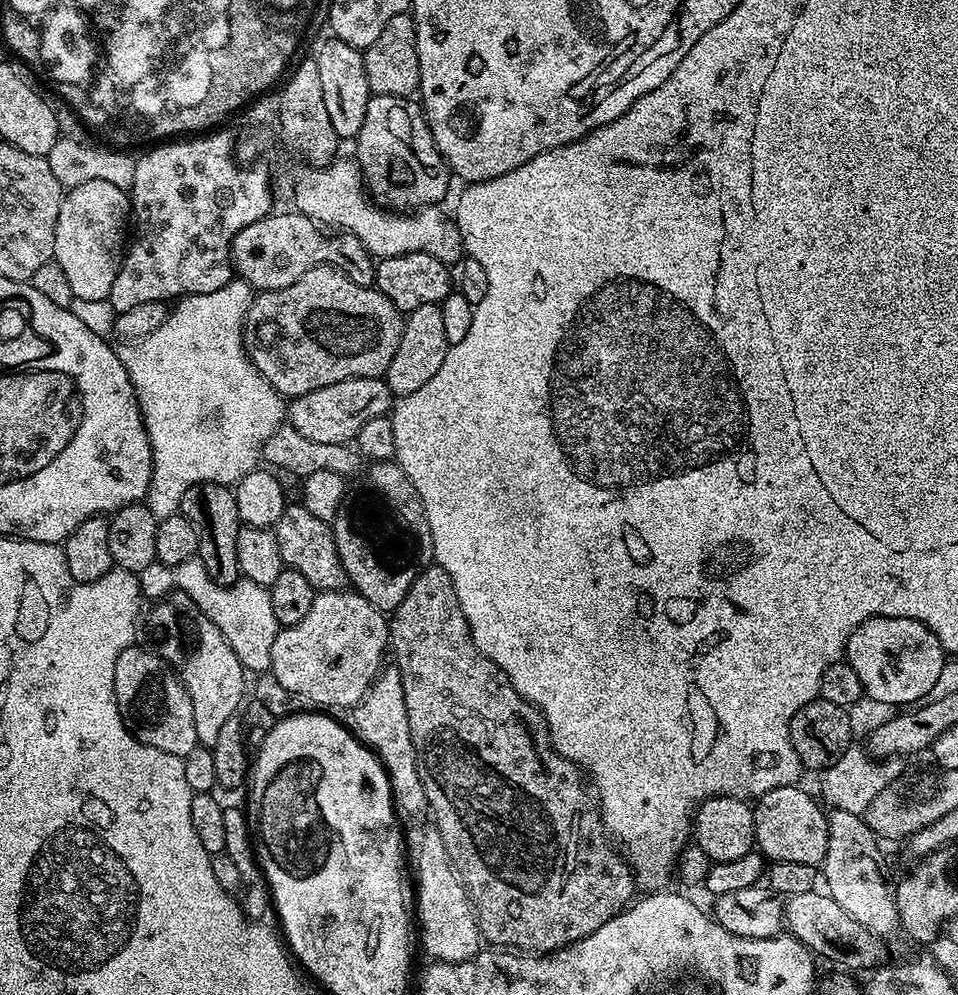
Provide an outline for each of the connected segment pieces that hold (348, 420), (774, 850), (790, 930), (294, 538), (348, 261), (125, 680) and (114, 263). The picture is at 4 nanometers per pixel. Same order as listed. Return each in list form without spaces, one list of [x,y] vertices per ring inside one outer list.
[[[375,376],[346,378],[295,397],[287,405],[286,420],[291,428],[302,434],[302,438],[310,438],[310,442],[348,444],[355,441],[358,430],[362,430],[370,418],[388,416],[393,407],[394,397],[388,389],[387,379]]]
[[[791,784],[770,790],[754,804],[755,847],[772,862],[800,862],[823,865],[828,841],[828,817],[815,795]]]
[[[815,890],[787,897],[784,902],[784,926],[787,935],[806,945],[813,957],[821,961],[829,960],[849,973],[859,974],[863,968],[875,970],[889,963],[888,948],[884,945],[887,943],[866,930],[862,922],[854,922],[854,918],[850,918],[850,914],[846,914],[846,910],[842,910],[842,906],[838,906],[827,891]]]
[[[303,503],[285,506],[282,518],[278,518],[274,525],[274,531],[284,567],[298,570],[298,574],[302,574],[302,578],[306,578],[306,582],[310,582],[317,592],[338,592],[349,587],[348,575],[346,570],[342,570],[330,525],[322,522],[322,518],[314,518]]]
[[[295,210],[273,211],[258,222],[250,222],[246,230],[238,230],[232,240],[235,275],[245,280],[257,293],[282,290],[302,278],[306,270],[317,268],[319,264],[341,268],[358,286],[371,288],[375,285],[377,261],[362,246],[362,242],[354,238],[354,234],[343,230],[329,234],[315,220]]]
[[[133,646],[118,654],[118,662],[114,666],[114,694],[120,717],[138,742],[182,758],[198,747],[194,706],[190,706],[190,694],[186,694],[179,676],[149,648]]]
[[[87,180],[82,182],[82,186],[74,186],[67,189],[64,194],[64,201],[58,210],[58,226],[54,230],[54,259],[58,266],[62,266],[62,271],[66,273],[66,279],[70,282],[70,290],[73,297],[77,300],[97,301],[98,299],[107,300],[110,294],[110,286],[114,286],[114,278],[118,278],[120,273],[120,262],[126,251],[126,236],[124,240],[124,227],[130,224],[130,196],[125,189],[114,186],[114,182],[102,182],[101,180]]]

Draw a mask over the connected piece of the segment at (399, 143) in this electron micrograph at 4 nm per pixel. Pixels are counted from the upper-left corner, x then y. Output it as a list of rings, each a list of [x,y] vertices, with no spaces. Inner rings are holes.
[[[373,95],[366,106],[366,118],[362,122],[362,130],[358,130],[354,147],[354,159],[360,168],[364,187],[375,204],[381,208],[407,214],[418,208],[428,208],[431,204],[440,204],[448,192],[448,163],[434,142],[423,107],[415,99],[406,96]]]

